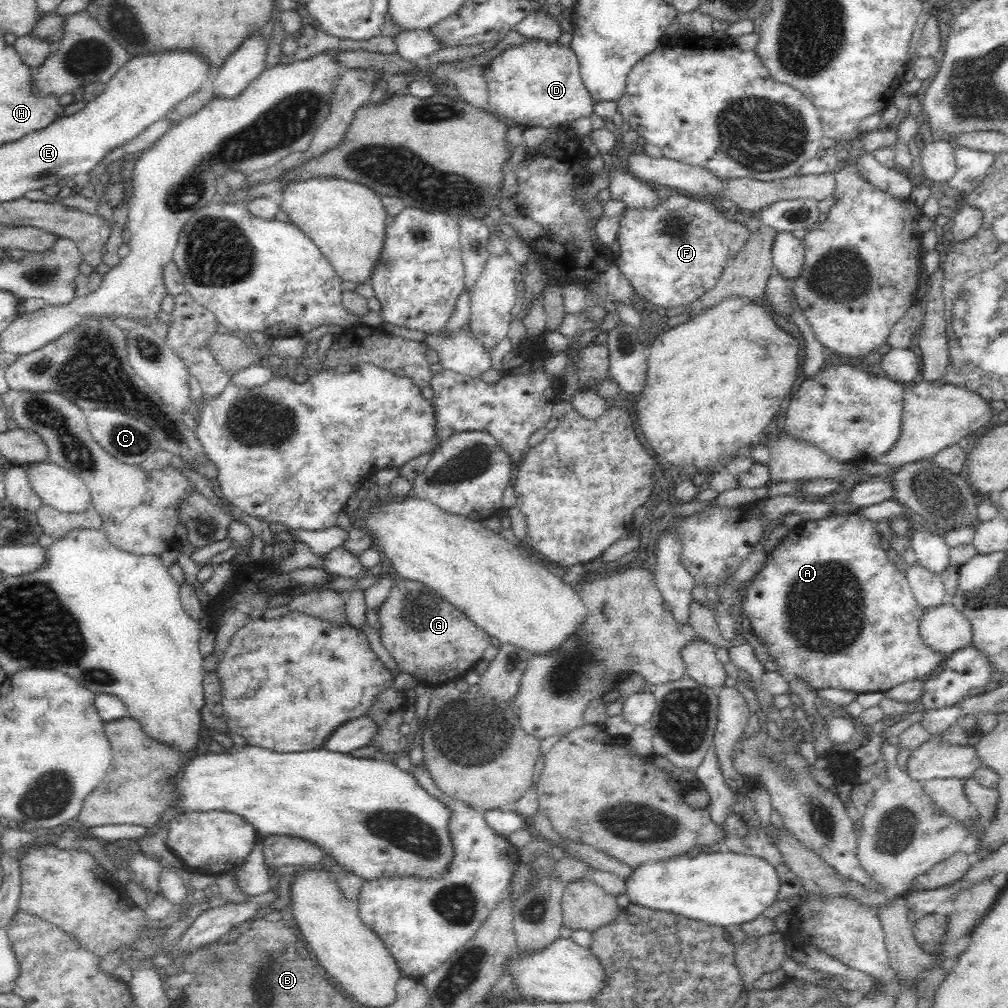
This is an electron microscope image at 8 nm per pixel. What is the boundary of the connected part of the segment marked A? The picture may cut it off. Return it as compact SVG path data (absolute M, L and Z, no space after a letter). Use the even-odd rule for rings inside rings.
M842 512L842 514L829 514L820 520L805 521L786 534L780 544L771 550L763 569L756 573L755 579L745 586L743 599L739 602L742 617L750 620L753 635L766 647L769 658L774 659L774 663L778 663L779 674L787 683L794 680L804 681L804 683L808 681L812 689L818 690L836 688L856 693L885 692L898 684L929 677L937 672L949 657L924 645L924 641L920 638L920 622L922 622L925 610L915 599L905 572L900 571L894 562L888 559L886 550L880 545L881 538L877 523L864 518L861 514Z

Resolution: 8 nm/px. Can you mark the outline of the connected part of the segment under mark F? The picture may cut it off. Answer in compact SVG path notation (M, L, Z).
M674 192L670 198L662 200L654 210L626 207L623 214L615 238L620 244L620 254L616 255L615 263L634 291L660 310L689 305L715 288L724 273L724 266L742 250L751 234L740 217L735 222L724 218L716 202L680 192Z

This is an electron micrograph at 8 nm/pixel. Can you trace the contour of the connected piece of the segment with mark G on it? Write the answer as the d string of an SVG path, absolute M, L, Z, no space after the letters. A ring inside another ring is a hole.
M398 579L376 614L382 625L382 646L394 658L401 672L413 675L418 682L424 684L444 684L461 678L484 658L485 650L490 645L490 637L484 630L474 625L459 608L447 603L438 592L420 581Z

